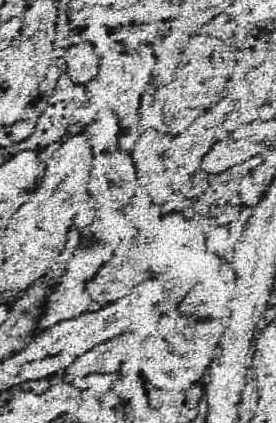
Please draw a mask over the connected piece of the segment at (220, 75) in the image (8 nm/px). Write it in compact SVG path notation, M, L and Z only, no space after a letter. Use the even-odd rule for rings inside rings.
M194 35L192 39L188 39L180 65L172 75L172 81L160 85L160 89L156 91L156 99L154 99L150 115L146 117L146 123L160 135L182 133L198 117L198 113L214 105L214 101L218 99L222 89L230 81L234 63L238 59L242 59L240 49L226 45L224 41L216 37Z

